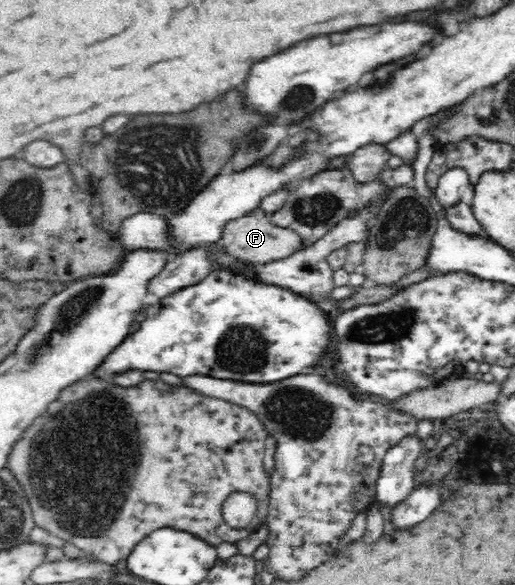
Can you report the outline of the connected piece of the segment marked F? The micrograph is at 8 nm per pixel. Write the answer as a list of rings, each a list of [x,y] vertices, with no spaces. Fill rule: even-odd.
[[[260,206],[250,213],[238,219],[231,219],[222,228],[218,242],[225,246],[230,254],[249,260],[249,262],[270,262],[274,258],[286,258],[294,250],[300,250],[305,246],[296,232],[275,226],[274,221],[270,219],[270,214],[264,214]]]

